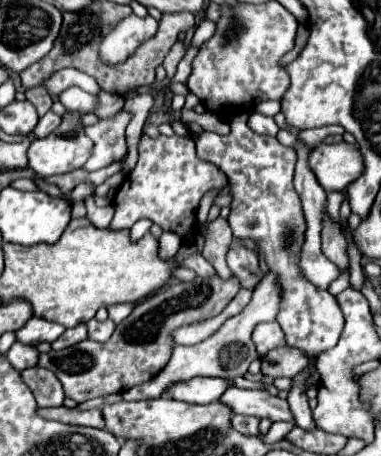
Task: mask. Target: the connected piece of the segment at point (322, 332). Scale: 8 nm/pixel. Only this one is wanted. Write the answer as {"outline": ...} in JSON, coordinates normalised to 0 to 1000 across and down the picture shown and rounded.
{"outline":[[[619,250],[609,259],[609,289],[577,298],[562,289],[535,289],[514,303],[514,338],[525,351],[572,364],[598,386],[604,408],[604,474],[598,491],[619,526],[661,526],[672,535],[672,557],[693,561],[703,588],[735,610],[740,623],[740,667],[724,693],[735,711],[751,759],[782,763],[803,776],[808,803],[766,829],[766,851],[756,860],[756,886],[772,908],[777,934],[798,943],[829,943],[819,921],[819,899],[808,890],[803,838],[829,811],[824,789],[840,772],[871,763],[903,719],[903,693],[882,654],[861,636],[824,632],[793,605],[782,588],[782,561],[793,548],[793,526],[803,509],[803,478],[793,474],[793,443],[772,417],[772,364],[777,333],[772,325],[740,320],[714,298],[682,298],[646,276],[651,250]]]}

